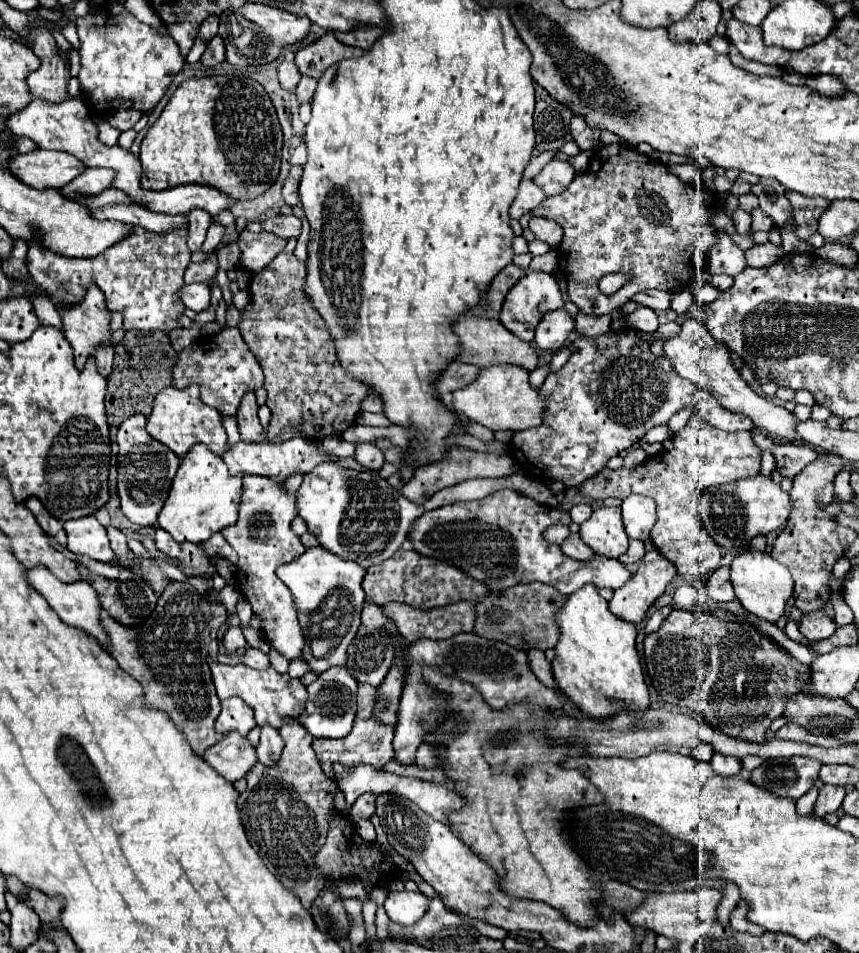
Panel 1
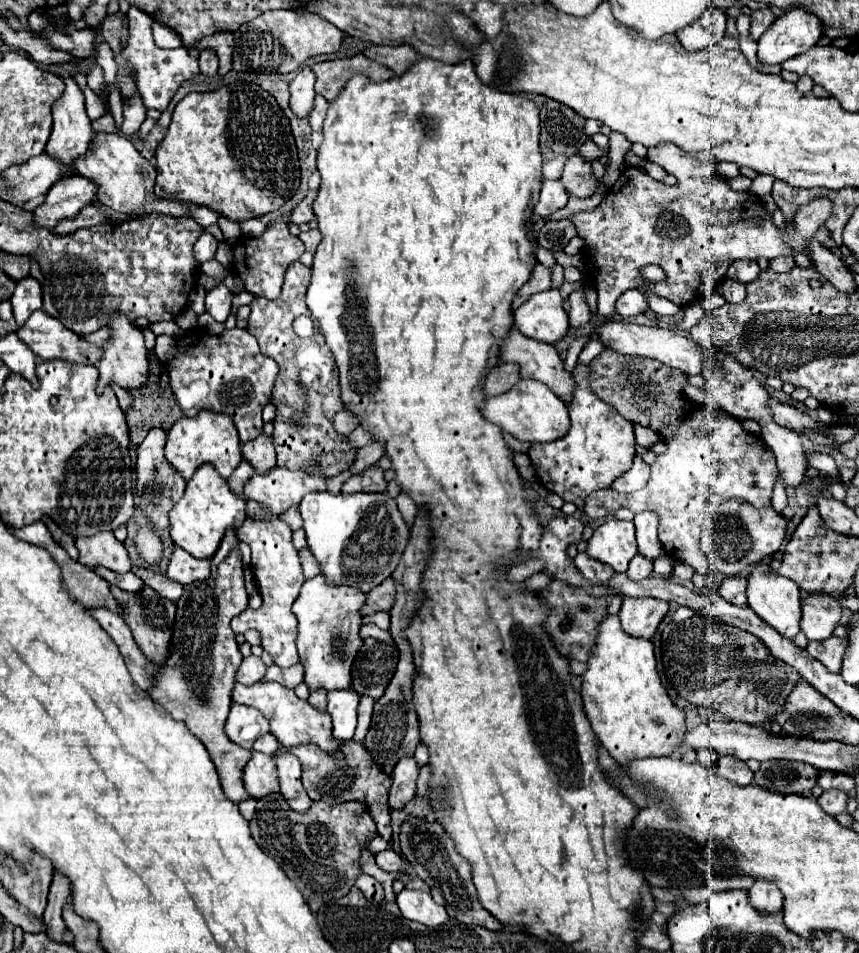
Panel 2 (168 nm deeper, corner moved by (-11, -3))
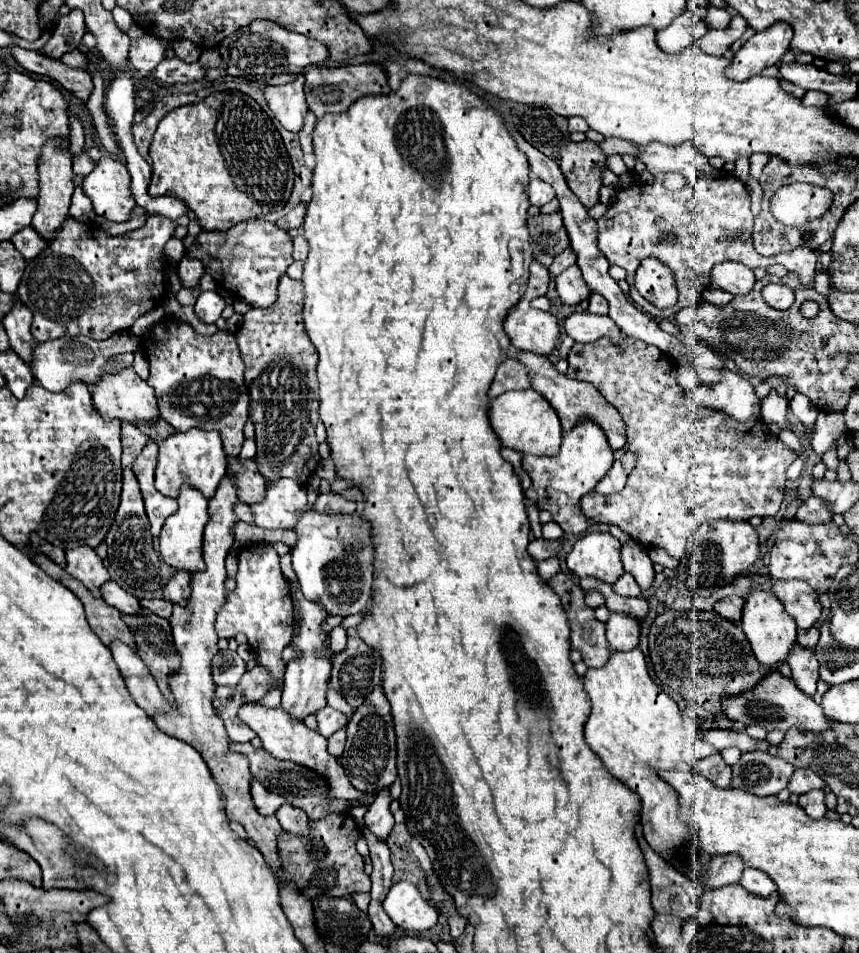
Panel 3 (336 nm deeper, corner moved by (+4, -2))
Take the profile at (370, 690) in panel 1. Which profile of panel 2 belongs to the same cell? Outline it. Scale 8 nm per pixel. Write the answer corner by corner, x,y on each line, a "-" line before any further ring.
361,696
359,700
359,708
357,708
357,716
359,716
359,722
357,722
357,730
355,730
355,736
351,740
355,742
361,742
369,730
369,724
371,724
371,712
373,712
373,704
375,700
369,698
369,696

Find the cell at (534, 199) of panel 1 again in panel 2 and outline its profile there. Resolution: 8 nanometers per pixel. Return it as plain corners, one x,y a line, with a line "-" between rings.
543,180
543,186
541,186
541,198
539,198
539,204
535,206
535,214
537,216
549,216
553,212
557,212
559,208
563,208
567,204
569,196
567,196
567,190
559,184
559,180

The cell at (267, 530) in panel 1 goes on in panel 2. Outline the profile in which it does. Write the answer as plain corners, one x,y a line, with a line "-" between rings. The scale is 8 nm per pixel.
265,512
263,520
247,518
243,526
237,530
237,538
241,542
247,542
251,548
251,570
257,582
257,590
263,598
263,604
257,610
247,608
241,614
243,620
231,620
231,628
235,634
243,634
249,628
257,630
263,640
263,650
271,654
273,662
281,668
293,666
299,662
299,656
295,648
297,620
295,620
295,614
291,612
291,606
297,600
305,578
303,578
297,550
291,544
291,530
285,522
279,520
279,516

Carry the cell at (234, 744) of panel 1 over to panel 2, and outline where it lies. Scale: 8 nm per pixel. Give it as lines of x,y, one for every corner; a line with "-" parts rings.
253,750
253,756
245,766
243,778
245,778
245,788
253,798
263,798
279,792
279,776
273,756

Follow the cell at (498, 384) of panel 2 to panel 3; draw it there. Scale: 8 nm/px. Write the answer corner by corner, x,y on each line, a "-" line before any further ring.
506,359
498,365
498,371
496,371
496,377
490,385
490,391
488,391
488,397
494,399
510,389
528,389
530,387
530,381
528,381
528,371
526,367
516,361
516,359

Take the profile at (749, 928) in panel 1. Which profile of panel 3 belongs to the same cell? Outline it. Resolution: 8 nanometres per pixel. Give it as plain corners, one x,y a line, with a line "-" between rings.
750,867
744,869
740,885
746,887
750,893
760,895
760,897
768,897
768,895
772,895
776,891
776,885
772,883
772,879
768,879
768,875
764,875
762,871
750,869

